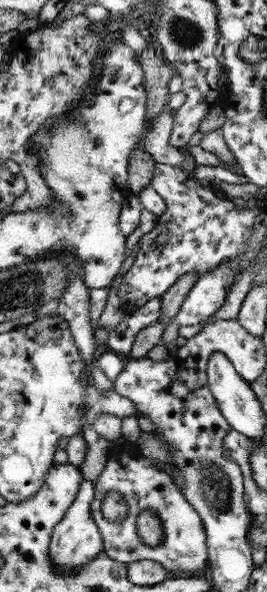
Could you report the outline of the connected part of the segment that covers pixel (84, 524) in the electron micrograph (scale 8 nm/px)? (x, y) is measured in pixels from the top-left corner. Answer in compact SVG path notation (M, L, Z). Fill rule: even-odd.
M84 479L73 504L65 512L51 533L49 560L61 568L61 572L71 574L85 568L104 552L104 539L95 518L92 515L92 501L95 497L95 482Z

